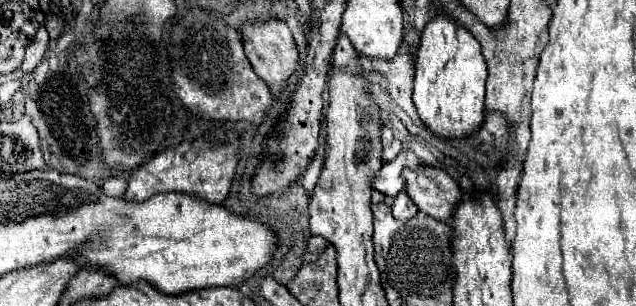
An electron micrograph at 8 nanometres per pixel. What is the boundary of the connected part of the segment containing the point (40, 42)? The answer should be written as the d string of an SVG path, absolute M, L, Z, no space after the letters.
M40 26L38 32L36 32L36 36L34 36L34 40L32 40L32 44L26 48L26 56L24 56L24 62L22 62L22 66L20 66L20 70L22 70L24 76L30 74L30 72L40 64L44 52L46 52L46 48L48 48L48 40L50 40L50 38L48 38L46 28Z

